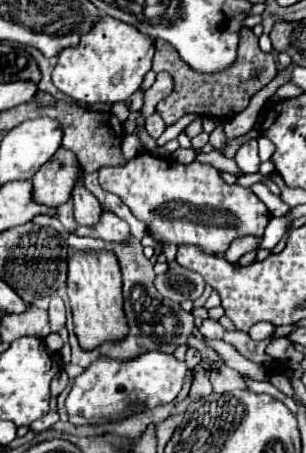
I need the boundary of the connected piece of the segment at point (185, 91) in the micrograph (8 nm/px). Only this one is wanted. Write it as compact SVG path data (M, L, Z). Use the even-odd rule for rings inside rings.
M242 29L242 33L240 33L240 47L238 47L236 63L230 69L226 69L222 73L214 73L214 75L194 73L184 61L178 59L178 53L170 43L158 39L158 41L154 41L154 45L156 45L156 55L154 55L152 71L154 73L168 71L174 79L174 91L166 99L162 99L156 107L156 113L166 121L166 125L176 123L186 113L196 113L196 115L212 117L212 119L220 119L220 121L230 119L230 117L242 113L248 107L250 97L254 93L258 93L260 89L264 89L278 73L274 57L270 53L260 51L258 37L252 33L252 29ZM256 67L262 69L260 77L250 77L250 71Z

